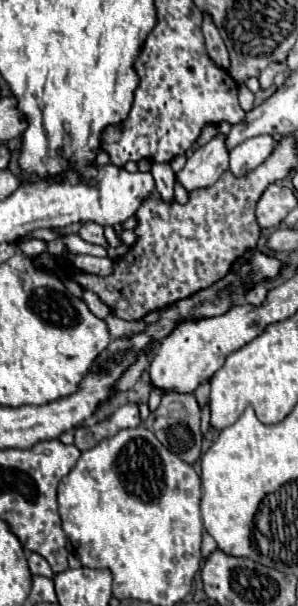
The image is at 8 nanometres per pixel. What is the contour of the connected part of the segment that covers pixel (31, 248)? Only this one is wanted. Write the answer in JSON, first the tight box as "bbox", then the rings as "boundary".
{"bbox":[16,238,48,260],"boundary":[[[32,238],[32,240],[20,240],[20,242],[16,242],[16,246],[18,246],[18,248],[22,250],[22,254],[28,256],[30,260],[40,258],[42,254],[48,254],[46,240],[36,240],[36,238]]]}

